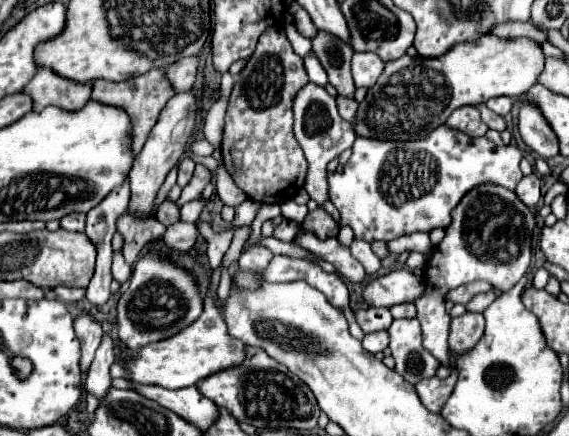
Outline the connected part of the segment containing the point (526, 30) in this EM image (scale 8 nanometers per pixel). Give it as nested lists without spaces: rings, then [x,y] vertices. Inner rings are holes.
[[[531,21],[527,23],[505,23],[505,25],[497,25],[493,35],[499,37],[531,37],[539,43],[547,43],[547,33],[543,33],[541,29],[537,29]]]

